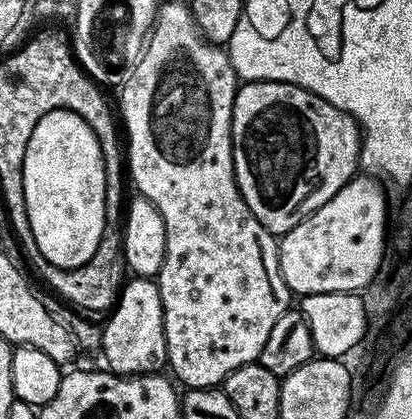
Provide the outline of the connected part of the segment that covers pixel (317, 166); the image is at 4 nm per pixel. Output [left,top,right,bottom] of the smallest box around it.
[233,82,363,236]

